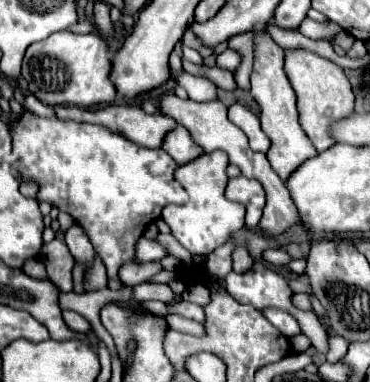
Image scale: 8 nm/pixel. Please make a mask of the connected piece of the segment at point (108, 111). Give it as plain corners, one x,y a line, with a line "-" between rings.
123,103
123,105
105,105
101,109
95,109
95,111
89,111
89,109
81,109
81,107
75,107
75,105
57,105
55,107
55,115
59,119
73,119
73,121
85,121
85,123
99,123
99,125
105,125
109,127
111,131
117,131
121,135
125,135
127,139
143,145
143,147
161,147
163,143
163,137
167,131
175,129
177,123
173,119
167,119
165,115
149,115
145,113
137,103

